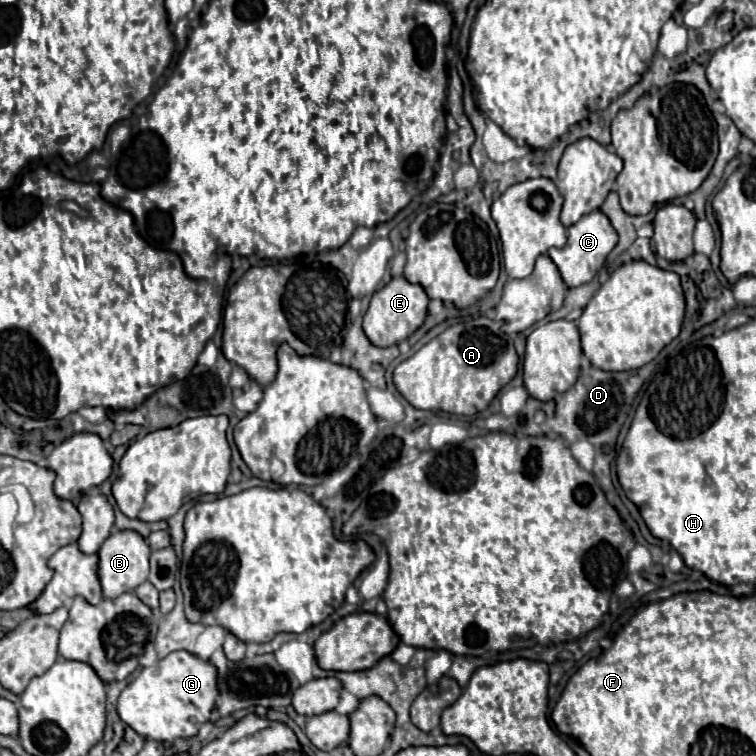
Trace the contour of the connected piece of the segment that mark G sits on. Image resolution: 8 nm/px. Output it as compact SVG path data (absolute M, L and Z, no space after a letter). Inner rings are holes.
M174 651L156 665L144 667L140 675L120 693L116 709L120 719L144 739L174 743L198 733L198 729L210 719L216 697L216 667L188 651Z

